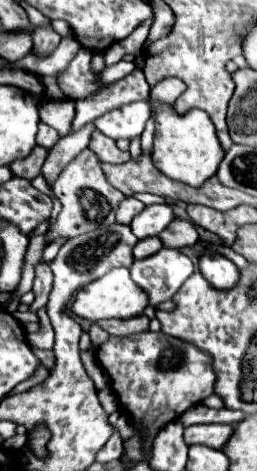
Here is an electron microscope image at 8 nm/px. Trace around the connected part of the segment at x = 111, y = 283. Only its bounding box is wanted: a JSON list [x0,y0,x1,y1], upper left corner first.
[71,268,149,322]

